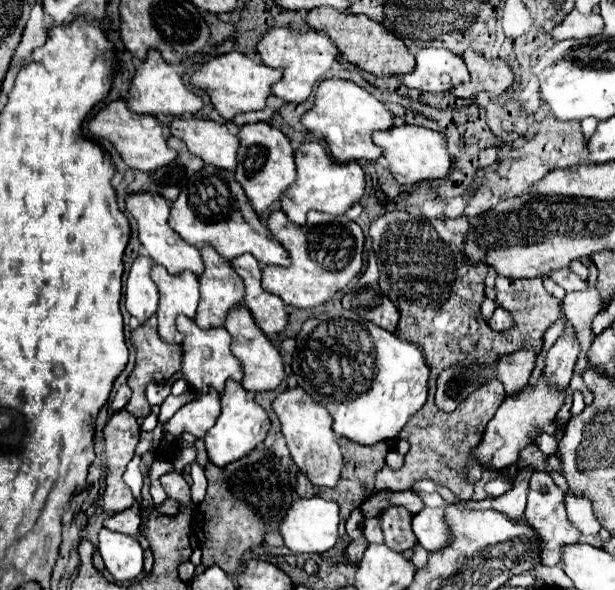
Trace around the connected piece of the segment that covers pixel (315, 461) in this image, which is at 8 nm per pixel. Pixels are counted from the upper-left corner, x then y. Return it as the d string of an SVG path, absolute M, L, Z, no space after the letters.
M289 388L273 400L273 410L281 422L281 432L285 436L291 458L299 466L299 470L315 486L335 486L343 468L343 458L337 444L337 436L331 428L331 414L327 412L327 408L307 396L303 388Z

